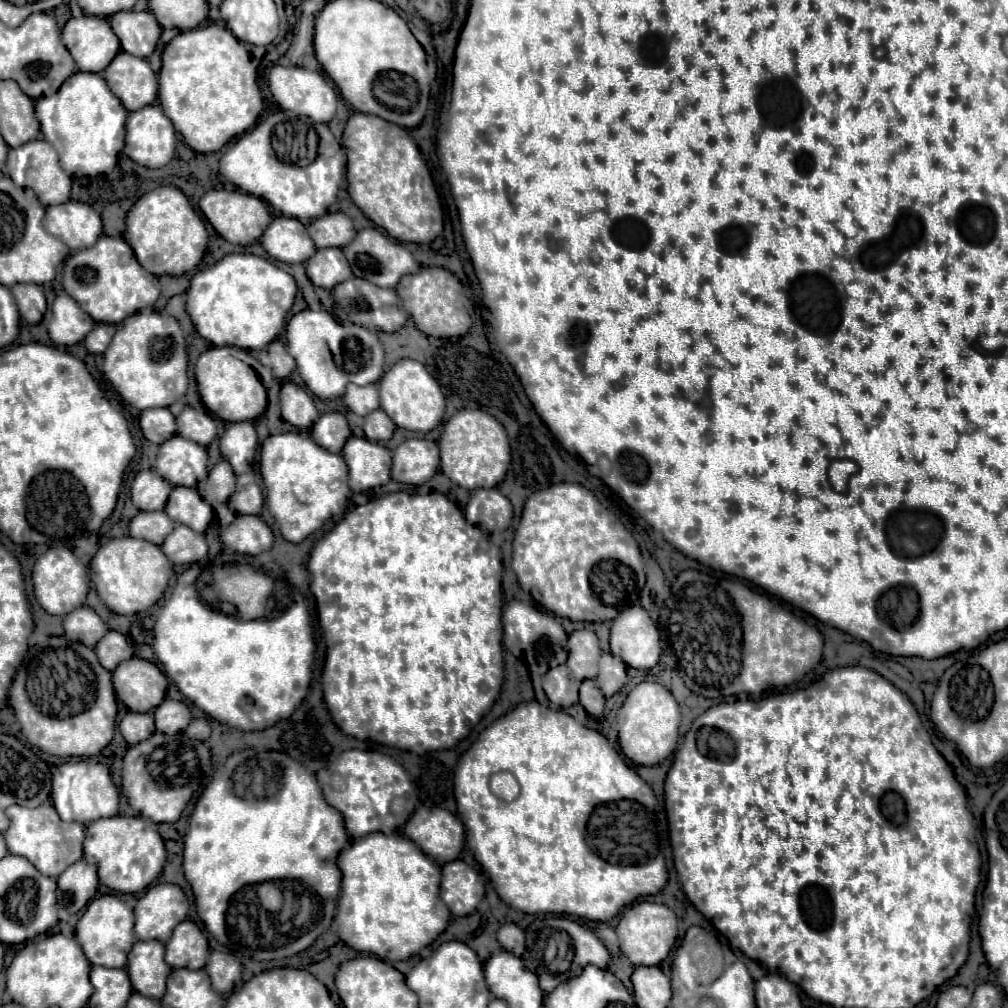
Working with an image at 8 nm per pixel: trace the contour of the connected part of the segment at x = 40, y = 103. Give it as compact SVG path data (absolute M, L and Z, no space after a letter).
M75 72L54 95L36 100L35 114L45 140L59 154L61 168L71 176L71 187L75 179L72 176L99 176L115 168L123 148L127 110L107 88L101 74Z

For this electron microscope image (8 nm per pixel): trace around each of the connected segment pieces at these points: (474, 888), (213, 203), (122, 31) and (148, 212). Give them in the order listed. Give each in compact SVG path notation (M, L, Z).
M453 860L443 866L439 896L449 906L453 916L467 916L475 912L483 894L485 894L483 878L463 860Z
M211 190L207 194L201 196L199 200L199 208L201 212L207 216L207 220L211 222L211 226L231 244L241 244L247 246L255 240L261 238L263 230L267 228L267 224L271 222L271 214L269 208L265 206L265 202L257 196L251 194L243 194L243 192L227 192L227 190Z
M121 10L109 18L113 32L119 36L121 48L133 56L147 58L153 54L161 28L149 10Z
M161 186L141 196L125 218L125 240L133 248L139 264L155 276L181 276L201 262L209 242L205 222L191 208L187 196L175 186Z

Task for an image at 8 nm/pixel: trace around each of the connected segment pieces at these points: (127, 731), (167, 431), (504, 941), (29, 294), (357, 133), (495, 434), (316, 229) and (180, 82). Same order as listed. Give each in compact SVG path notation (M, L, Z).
M127 712L119 724L119 730L125 738L127 744L139 744L147 740L155 732L153 716L151 714L137 714L137 712Z
M169 408L143 410L139 416L139 426L143 436L153 444L163 444L175 434L175 418Z
M513 922L503 924L499 928L497 940L503 946L503 950L507 950L507 952L511 952L515 956L521 956L525 952L525 932Z
M15 284L11 288L15 302L19 306L19 314L25 322L29 324L37 324L41 322L43 314L45 314L45 296L43 296L43 288L37 284Z
M355 112L345 126L343 146L347 152L349 196L369 220L389 230L387 234L399 242L423 244L443 232L443 224L433 222L439 210L439 196L431 174L405 128L379 116Z
M459 410L443 426L439 438L441 454L441 472L461 488L495 488L505 478L505 472L511 462L509 438L501 422L483 410Z
M343 212L325 214L325 216L317 218L317 220L313 220L307 230L309 230L309 234L311 234L317 248L331 248L331 246L343 248L355 236L353 222Z
M209 24L177 34L163 52L163 68L159 72L159 102L163 112L173 122L175 130L185 138L185 144L195 152L207 154L221 150L231 138L253 128L263 110L261 92L257 88L257 70L251 64L247 48L221 24Z

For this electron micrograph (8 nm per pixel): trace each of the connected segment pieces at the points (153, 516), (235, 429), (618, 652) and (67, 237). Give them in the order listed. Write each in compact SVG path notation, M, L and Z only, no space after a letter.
M139 512L129 524L129 534L133 538L141 538L159 546L167 534L173 532L173 528L175 522L165 512Z
M253 422L227 424L225 434L219 440L219 448L223 458L233 466L235 474L249 472L257 448L257 432Z
M641 606L625 608L611 626L611 654L623 658L623 662L631 668L647 670L653 668L659 662L661 656L661 644L659 644L659 630L655 622L649 618L649 614Z
M75 200L47 208L45 228L71 250L91 248L103 232L101 216L89 204Z

